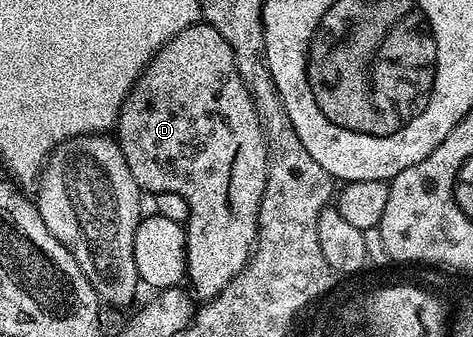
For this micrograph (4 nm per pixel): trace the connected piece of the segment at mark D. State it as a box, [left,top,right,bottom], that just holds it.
[114,23,268,302]

